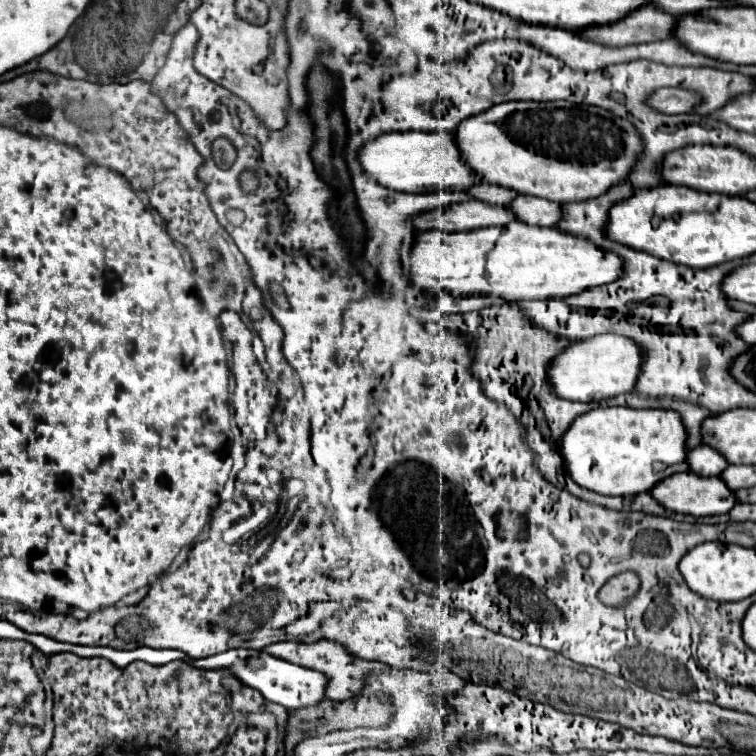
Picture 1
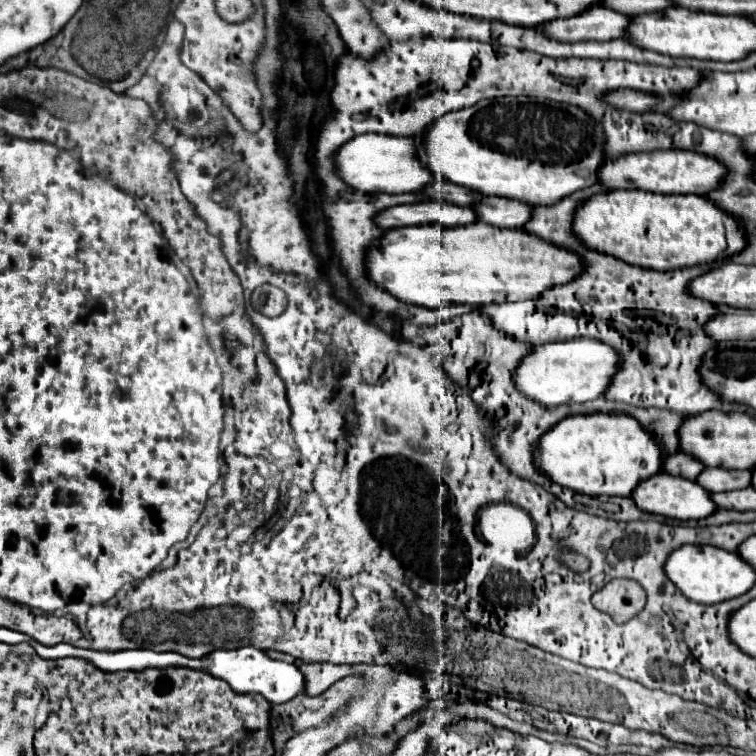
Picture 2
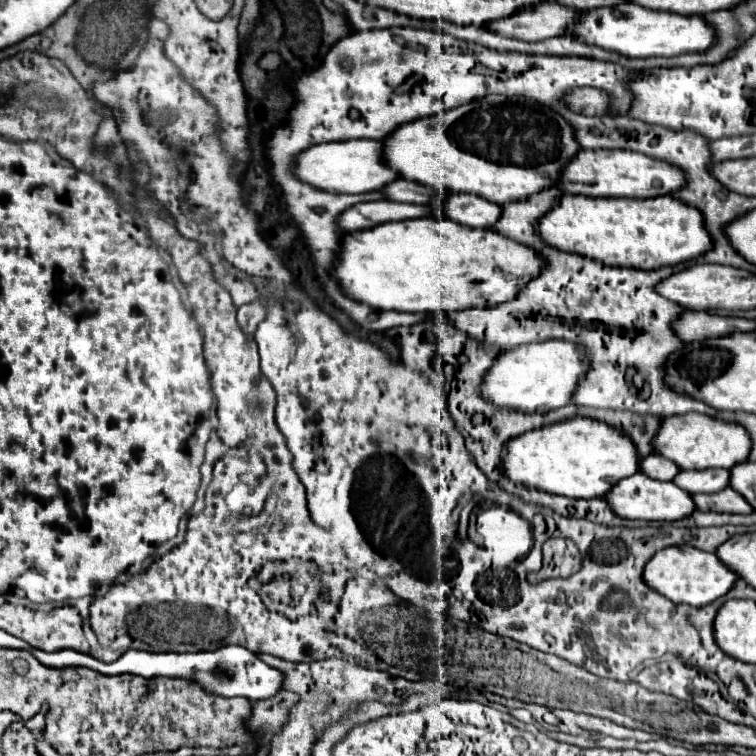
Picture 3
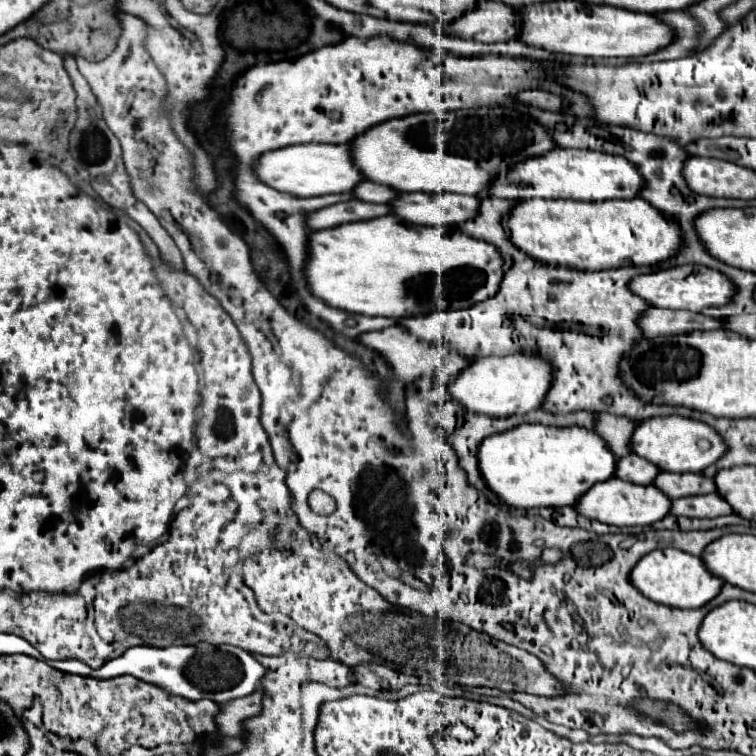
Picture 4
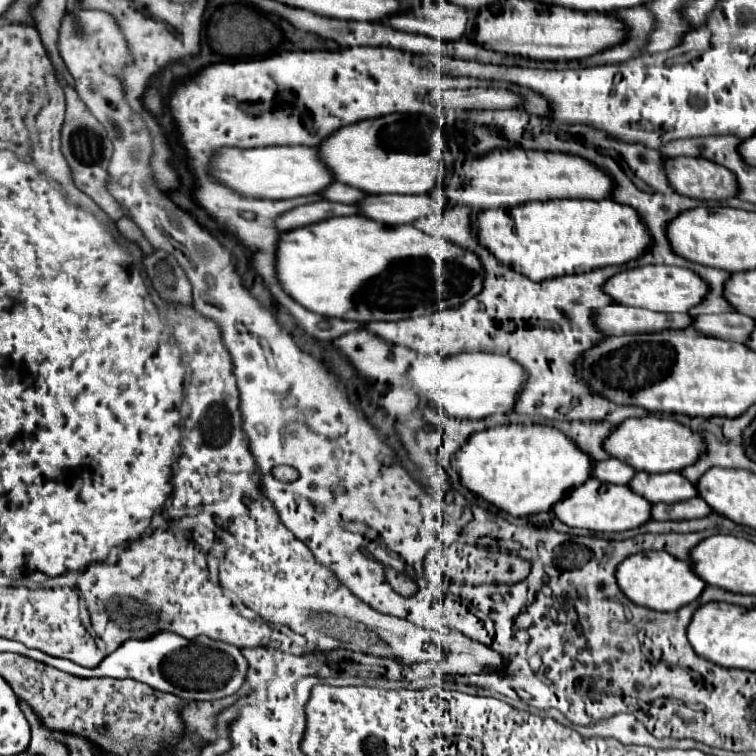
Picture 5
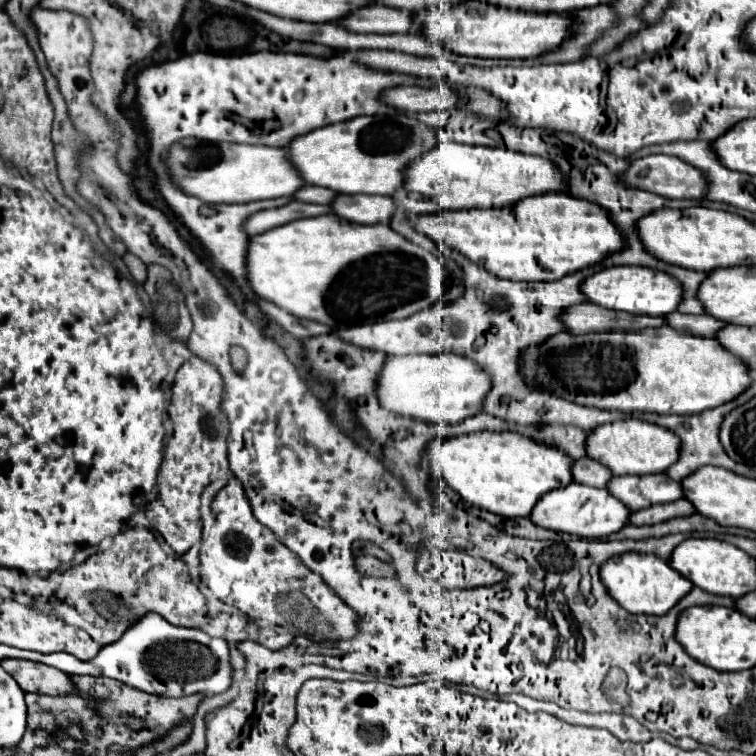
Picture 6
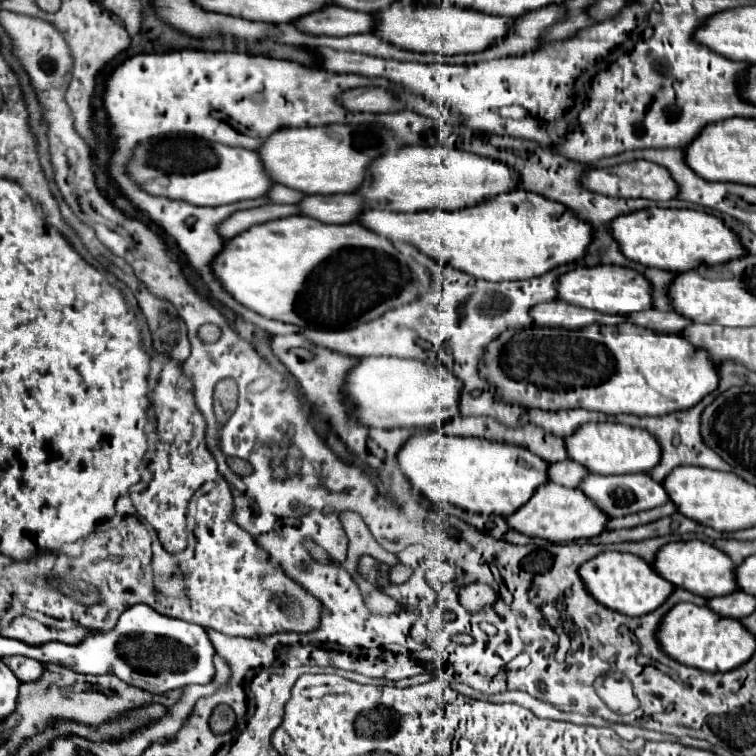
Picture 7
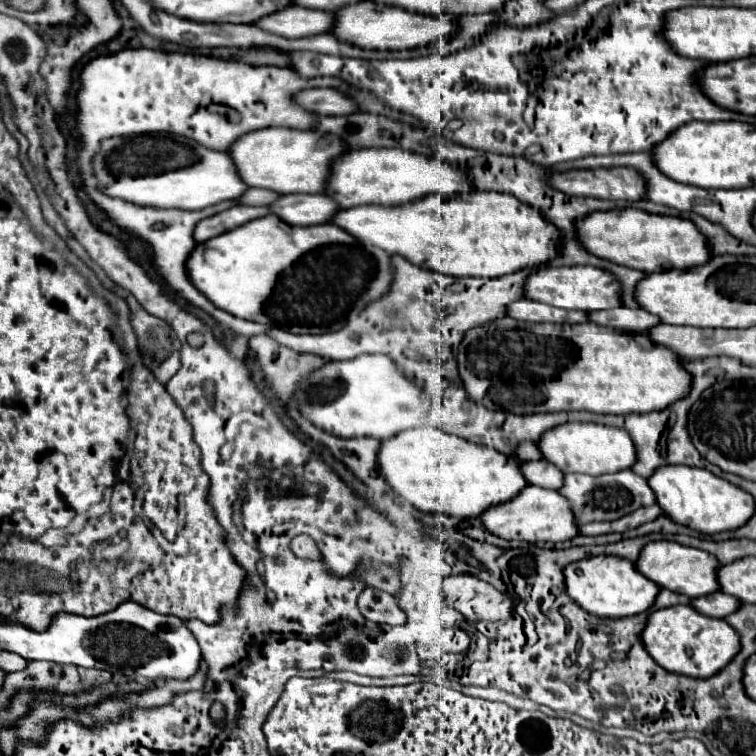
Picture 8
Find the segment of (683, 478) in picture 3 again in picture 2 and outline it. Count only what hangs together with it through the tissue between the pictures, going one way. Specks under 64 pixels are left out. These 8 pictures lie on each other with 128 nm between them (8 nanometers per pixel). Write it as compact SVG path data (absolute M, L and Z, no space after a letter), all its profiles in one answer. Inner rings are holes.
M702 470L696 484L706 486L708 492L730 492L750 486L750 470Z

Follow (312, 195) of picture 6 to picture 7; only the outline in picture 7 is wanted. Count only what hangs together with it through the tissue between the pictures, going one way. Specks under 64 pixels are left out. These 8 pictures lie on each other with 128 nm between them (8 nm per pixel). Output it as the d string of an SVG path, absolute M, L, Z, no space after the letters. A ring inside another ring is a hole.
M276 184L276 186L270 188L270 192L266 194L266 198L268 198L272 204L294 204L294 202L298 202L298 198L304 198L304 196L302 196L302 192L298 192L298 190L290 190L290 188L286 188L286 186Z

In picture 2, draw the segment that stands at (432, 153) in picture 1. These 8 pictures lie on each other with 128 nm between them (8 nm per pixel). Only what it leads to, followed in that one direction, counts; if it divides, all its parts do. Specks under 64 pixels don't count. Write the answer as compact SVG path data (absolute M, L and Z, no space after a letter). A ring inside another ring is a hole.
M360 134L350 142L342 144L334 152L334 168L336 168L336 176L344 184L368 194L418 192L426 184L438 180L416 158L416 138L394 138L386 134ZM398 188L406 188L406 190L398 190Z

